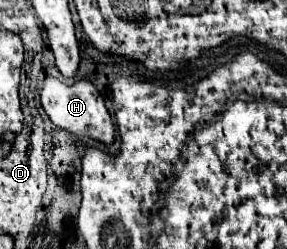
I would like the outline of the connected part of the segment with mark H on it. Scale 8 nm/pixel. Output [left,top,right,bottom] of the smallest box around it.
[41,77,115,145]

